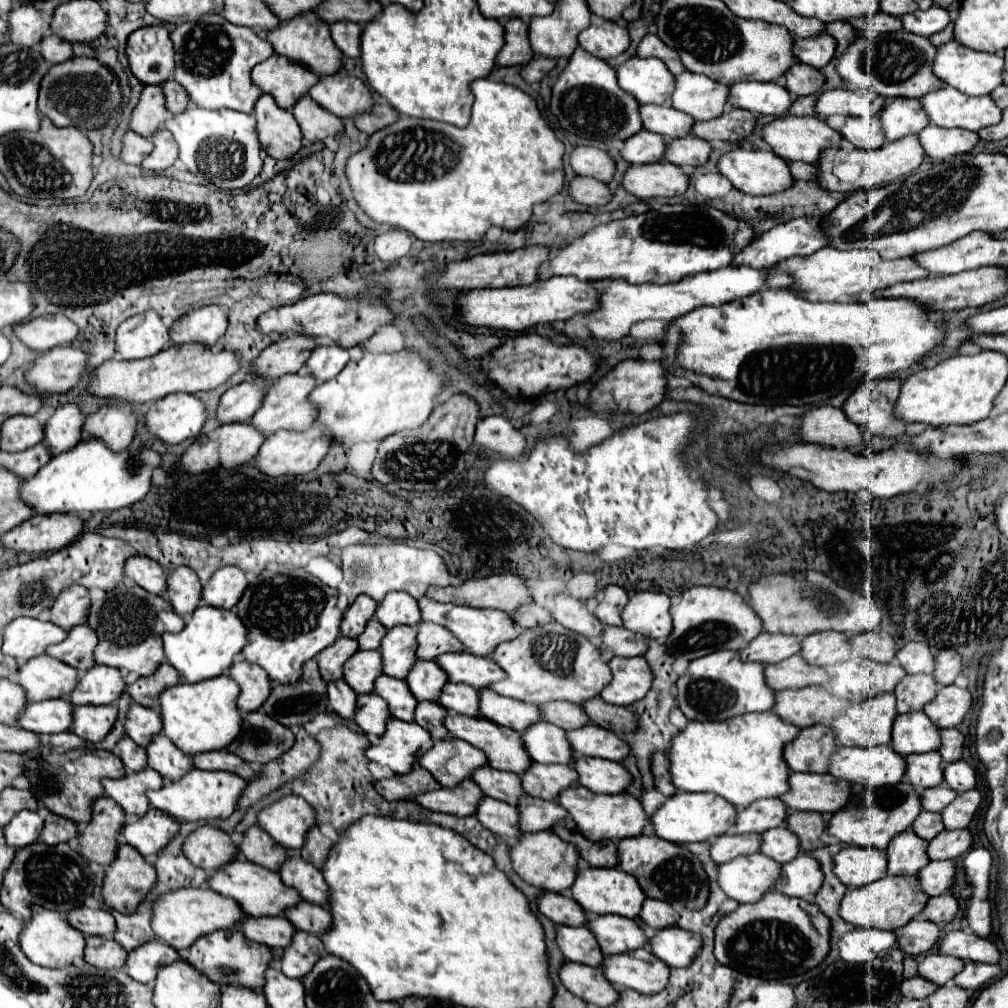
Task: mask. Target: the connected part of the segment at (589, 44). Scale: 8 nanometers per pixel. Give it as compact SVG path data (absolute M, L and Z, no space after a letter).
M593 16L589 28L579 32L579 46L601 60L607 60L625 52L625 48L629 46L629 34L627 28L611 20Z

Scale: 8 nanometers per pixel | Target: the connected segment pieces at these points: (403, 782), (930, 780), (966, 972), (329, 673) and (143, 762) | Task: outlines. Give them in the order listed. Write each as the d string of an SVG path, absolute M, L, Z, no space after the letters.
M417 762L413 764L409 774L403 776L391 776L383 780L375 780L375 790L385 798L385 800L413 800L419 792L427 792L431 788L441 788L435 778Z
M937 752L905 756L905 780L915 788L931 788L943 784L943 760Z
M967 962L965 968L953 978L953 982L965 990L979 990L989 984L1001 972L999 964L981 964L981 962Z
M339 636L335 640L335 644L321 650L317 656L317 664L319 664L319 672L321 672L323 680L331 682L331 680L341 678L343 676L343 670L341 670L343 662L355 652L357 652L357 640L347 638L347 636Z
M121 738L115 746L115 754L121 758L121 762L125 764L125 768L129 772L139 772L147 766L147 756L143 752L141 746L137 746L131 738Z

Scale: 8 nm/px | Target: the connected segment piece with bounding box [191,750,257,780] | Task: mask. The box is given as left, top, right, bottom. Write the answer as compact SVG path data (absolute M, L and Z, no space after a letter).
M227 750L193 754L191 760L193 760L193 766L201 768L201 770L229 770L229 772L243 776L245 780L251 780L257 776L257 772L247 762L239 760L239 756L231 756L231 752L227 752Z

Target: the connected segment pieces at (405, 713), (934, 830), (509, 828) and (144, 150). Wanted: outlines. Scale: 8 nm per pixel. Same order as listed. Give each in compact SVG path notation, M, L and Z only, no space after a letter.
M381 674L375 680L375 694L379 694L387 706L391 716L411 722L413 720L413 710L415 710L415 700L411 692L407 692L407 682L401 678L393 678L387 674Z
M923 810L919 818L915 818L915 822L913 822L911 828L913 828L915 834L917 834L919 838L923 838L923 840L931 840L931 838L935 838L941 830L945 830L945 828L943 828L943 822L939 820L939 814L927 812L927 810Z
M485 796L477 804L475 816L483 828L491 830L493 834L501 836L503 840L515 840L515 836L519 836L515 806L511 806L507 802Z
M127 132L121 140L121 154L119 158L125 164L141 164L141 160L151 152L151 140L143 138L135 132Z

